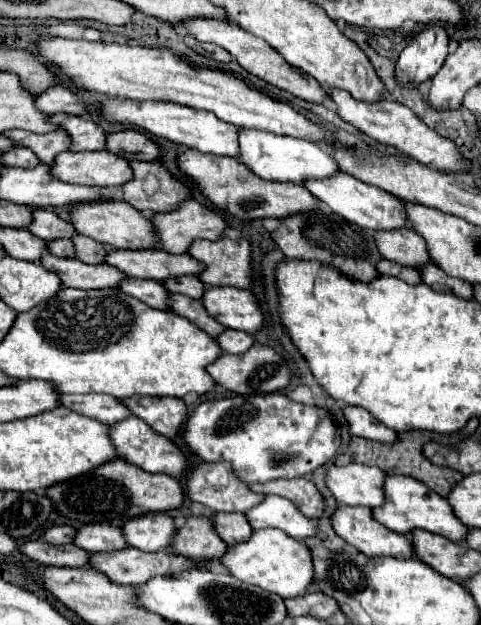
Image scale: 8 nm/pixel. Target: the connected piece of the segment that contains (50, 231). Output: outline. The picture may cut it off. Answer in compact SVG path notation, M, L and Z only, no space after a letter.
M47 209L33 211L33 221L27 227L27 231L31 231L35 237L41 237L43 241L63 239L63 237L71 237L75 233L71 221L63 221L53 211L47 211Z

